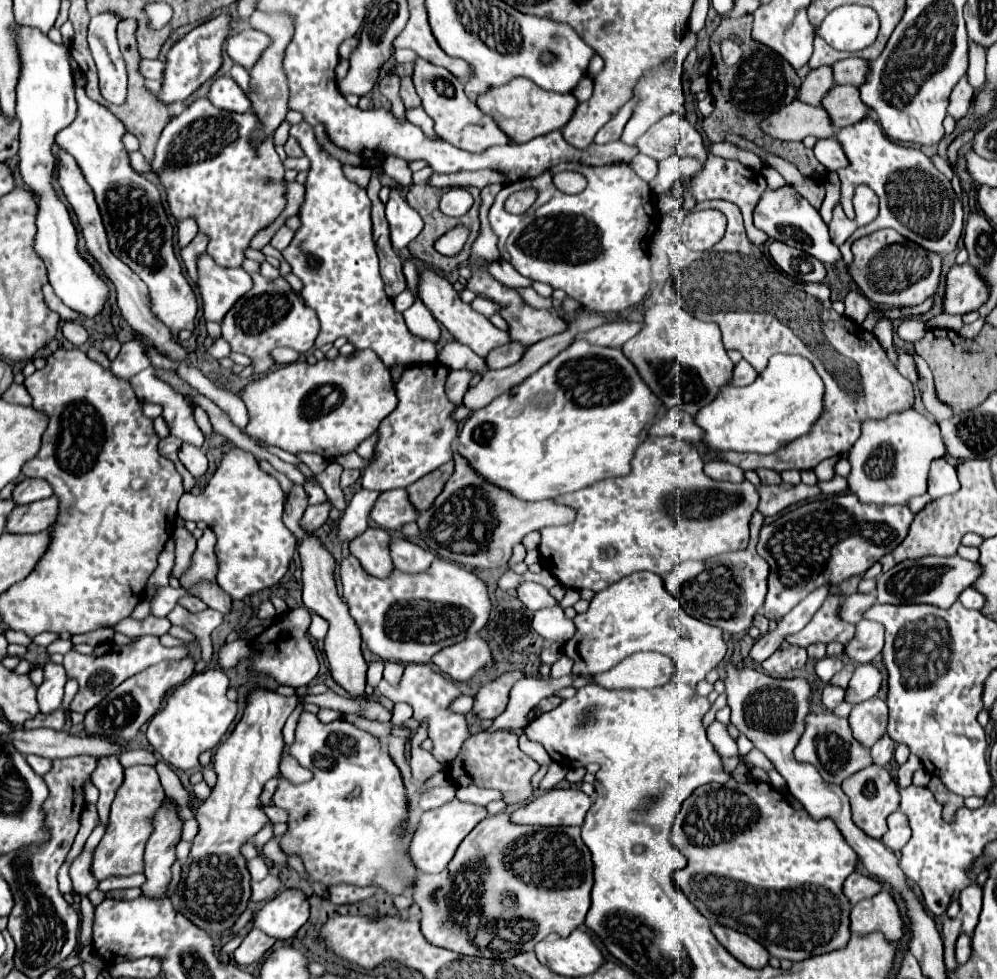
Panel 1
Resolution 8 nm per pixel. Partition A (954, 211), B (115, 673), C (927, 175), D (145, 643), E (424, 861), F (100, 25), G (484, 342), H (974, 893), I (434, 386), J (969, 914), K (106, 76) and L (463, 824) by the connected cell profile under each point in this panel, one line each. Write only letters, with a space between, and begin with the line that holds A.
A C
B D
E L
F K
G
H J
I

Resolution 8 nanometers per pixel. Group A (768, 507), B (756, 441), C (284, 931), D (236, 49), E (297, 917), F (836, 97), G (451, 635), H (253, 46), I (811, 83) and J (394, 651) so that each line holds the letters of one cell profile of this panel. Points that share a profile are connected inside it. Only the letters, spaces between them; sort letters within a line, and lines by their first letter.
A
B
C E
D H
F
G J
I

